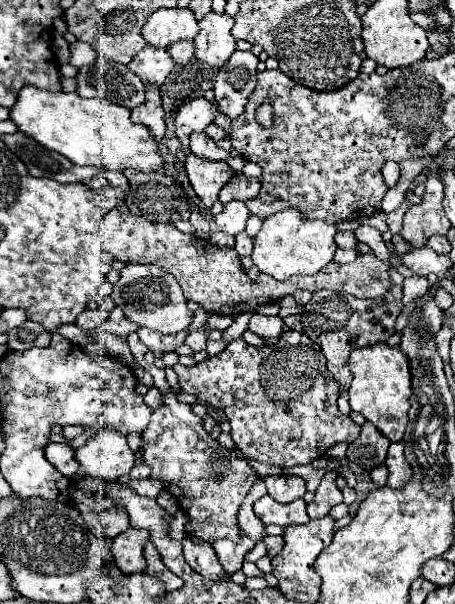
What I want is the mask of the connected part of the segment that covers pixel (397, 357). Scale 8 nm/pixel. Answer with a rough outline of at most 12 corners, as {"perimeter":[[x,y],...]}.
{"perimeter":[[386,344],[350,354],[352,410],[390,442],[408,424],[410,368]]}

